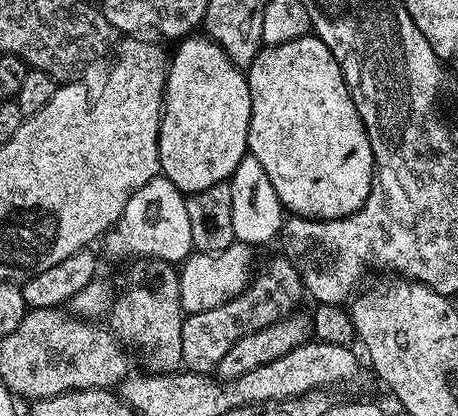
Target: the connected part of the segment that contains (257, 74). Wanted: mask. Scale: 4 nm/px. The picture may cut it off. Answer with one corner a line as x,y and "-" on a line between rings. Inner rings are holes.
311,33
300,37
296,41
288,41
279,47
263,46
262,52
252,61
252,65
245,72
246,83
250,87
250,124
248,125
248,141
246,146
249,154
264,165
264,173
268,173
268,181
272,181
272,189
276,189
276,197
282,203
287,212
298,217
305,217
315,221
324,219
342,219
345,215
351,215
359,211
370,192
370,186
374,180
374,158
372,157
372,145
368,145
368,133
356,113
356,105
350,96
348,85
342,76
340,65
336,57
319,39
317,34

